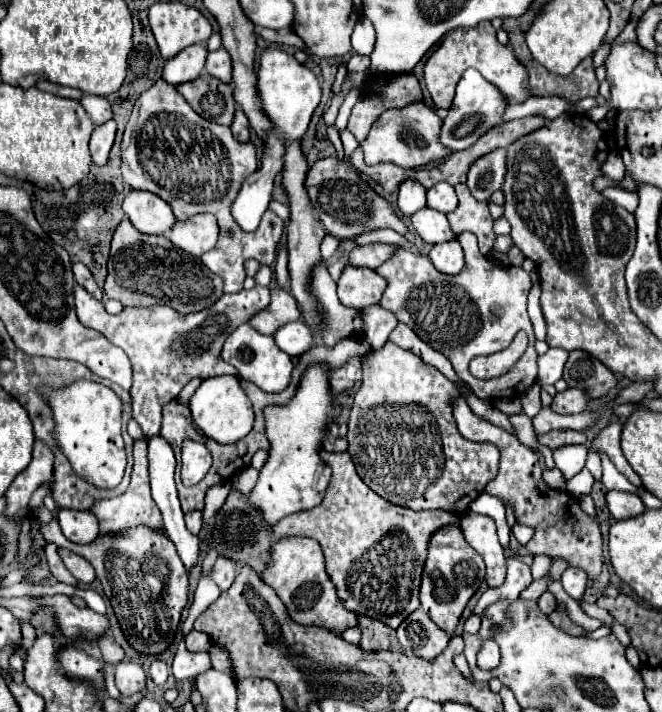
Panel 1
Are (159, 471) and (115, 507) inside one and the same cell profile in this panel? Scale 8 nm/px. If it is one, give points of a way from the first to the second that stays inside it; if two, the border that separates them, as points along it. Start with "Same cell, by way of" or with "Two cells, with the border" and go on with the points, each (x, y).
Two cells, with the border (147, 439), (149, 485), (151, 485), (153, 501), (156, 502), (162, 513), (165, 533)

